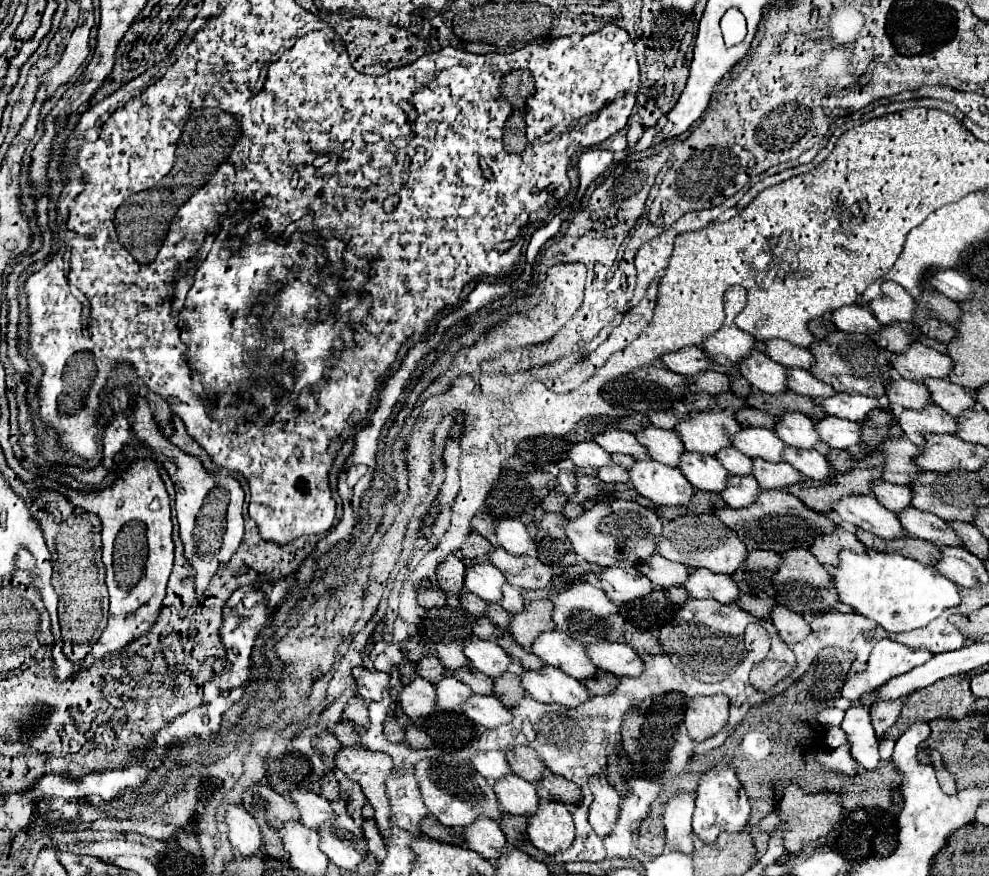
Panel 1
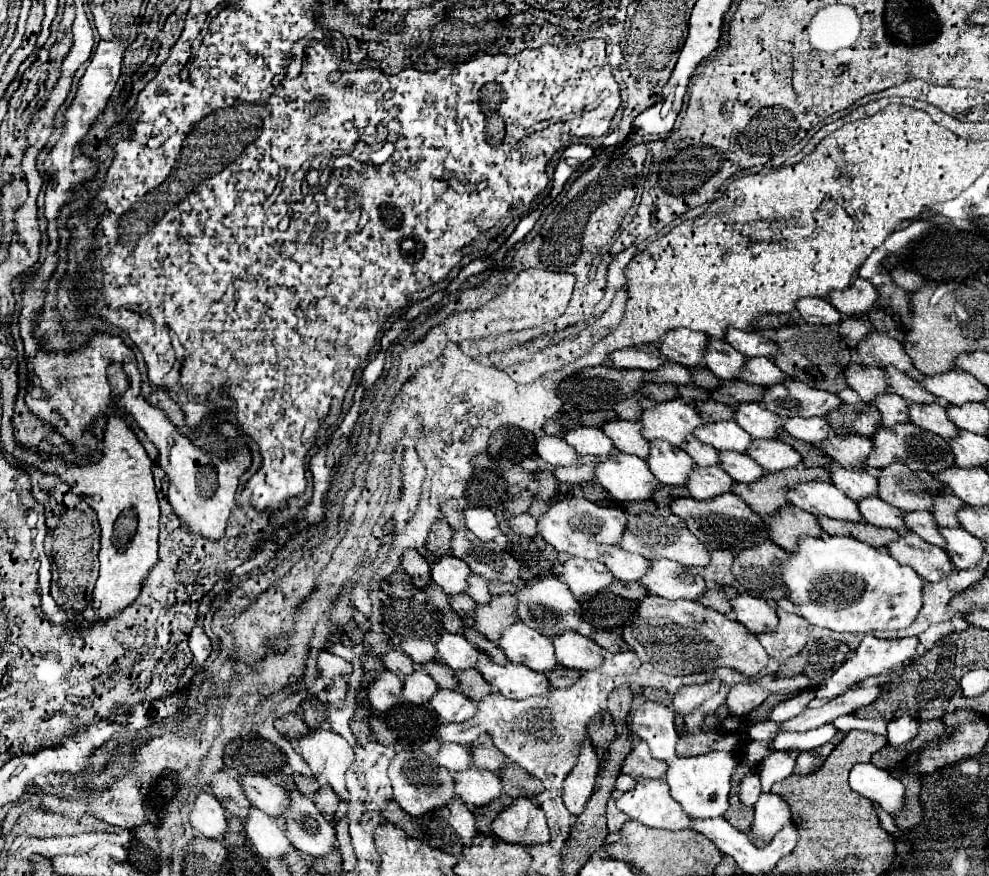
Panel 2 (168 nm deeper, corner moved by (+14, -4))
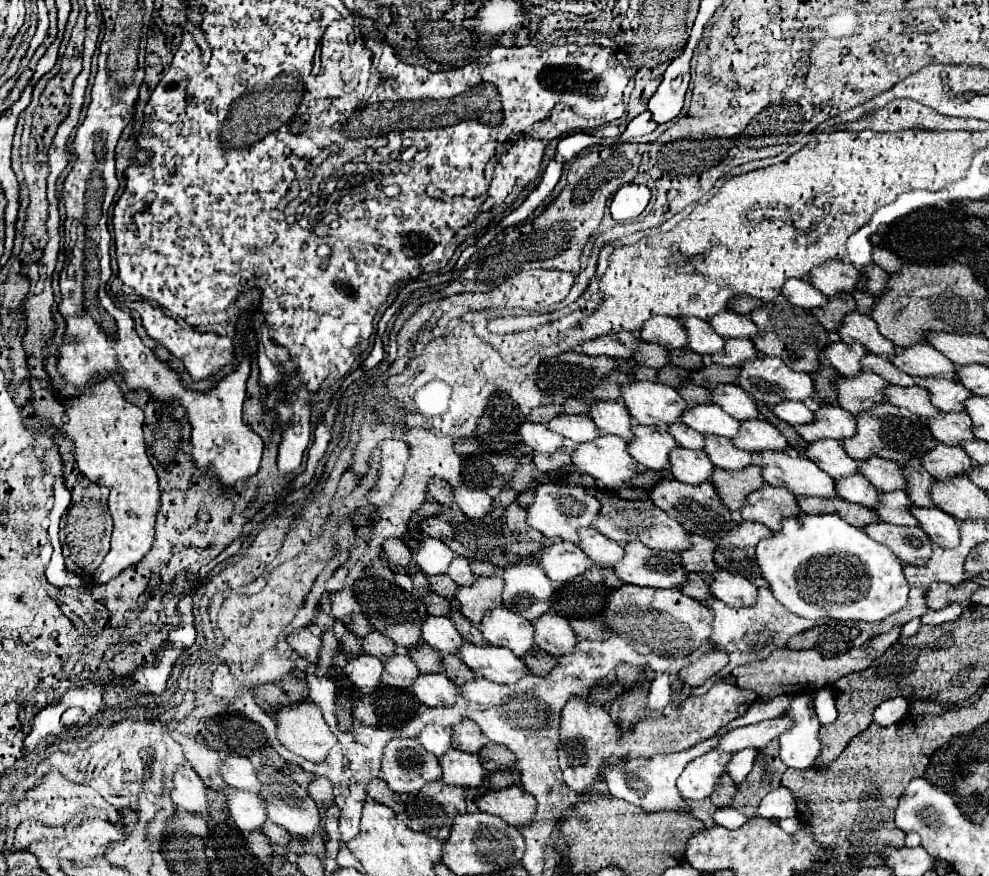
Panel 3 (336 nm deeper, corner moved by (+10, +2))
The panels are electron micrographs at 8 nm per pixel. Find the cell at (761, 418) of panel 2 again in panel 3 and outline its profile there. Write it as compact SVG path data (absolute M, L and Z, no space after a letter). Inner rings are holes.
M719 384L711 390L711 402L721 406L735 420L743 422L749 418L761 418L755 402L735 384Z

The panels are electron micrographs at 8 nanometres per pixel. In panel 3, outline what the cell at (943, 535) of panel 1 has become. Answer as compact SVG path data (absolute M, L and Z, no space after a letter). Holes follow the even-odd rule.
M861 472L835 480L835 490L839 498L867 508L871 508L873 502L877 502L877 492L879 492Z

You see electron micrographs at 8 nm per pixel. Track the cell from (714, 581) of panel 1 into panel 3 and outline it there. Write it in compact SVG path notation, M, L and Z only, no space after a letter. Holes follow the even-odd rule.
M627 542L625 544L625 554L619 562L613 566L615 576L625 582L625 584L635 584L635 586L649 586L649 588L675 588L685 582L685 570L681 570L681 560L677 558L677 552L669 550L651 550L641 542Z

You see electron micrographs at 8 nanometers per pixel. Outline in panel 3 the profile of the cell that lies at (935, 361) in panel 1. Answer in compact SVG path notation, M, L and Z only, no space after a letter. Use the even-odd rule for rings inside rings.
M849 312L841 318L837 326L837 334L845 344L861 342L869 352L879 356L893 356L895 344L879 334L875 322L859 312Z

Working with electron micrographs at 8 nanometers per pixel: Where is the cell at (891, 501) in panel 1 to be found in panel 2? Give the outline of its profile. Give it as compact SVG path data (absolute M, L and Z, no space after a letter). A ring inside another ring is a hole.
M831 464L829 470L831 470L831 482L855 502L879 494L877 478L867 470L849 472L849 468L841 468L839 464Z

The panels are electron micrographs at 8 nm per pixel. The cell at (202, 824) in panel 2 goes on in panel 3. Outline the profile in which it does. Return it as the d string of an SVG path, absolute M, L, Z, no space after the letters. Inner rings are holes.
M189 764L177 766L173 774L173 788L171 800L177 808L187 812L199 812L207 814L207 790L201 778L195 774L195 770Z

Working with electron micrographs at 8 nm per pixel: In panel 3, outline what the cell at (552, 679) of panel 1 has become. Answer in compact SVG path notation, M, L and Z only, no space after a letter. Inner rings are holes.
M463 642L459 646L459 658L475 676L485 676L497 684L515 684L527 672L523 660L501 646L473 646Z

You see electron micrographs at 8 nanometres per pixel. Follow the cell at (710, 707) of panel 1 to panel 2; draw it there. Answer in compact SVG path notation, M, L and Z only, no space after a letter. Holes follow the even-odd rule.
M709 680L709 682L699 684L699 686L683 686L675 692L673 706L675 706L677 714L685 718L695 708L699 708L699 704L703 704L705 700L709 700L717 692L719 692L719 680Z

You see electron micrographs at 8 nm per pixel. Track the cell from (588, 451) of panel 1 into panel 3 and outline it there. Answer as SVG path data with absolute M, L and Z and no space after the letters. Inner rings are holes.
M523 422L519 428L519 436L533 452L541 452L541 454L553 454L563 446L561 434L551 432L543 424Z

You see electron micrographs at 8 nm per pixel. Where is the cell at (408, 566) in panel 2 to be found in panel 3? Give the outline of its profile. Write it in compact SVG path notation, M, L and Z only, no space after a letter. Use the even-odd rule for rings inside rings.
M387 538L383 544L381 544L381 550L387 556L389 564L391 566L397 566L397 568L405 568L413 558L411 558L411 550L403 544L403 540L399 538Z

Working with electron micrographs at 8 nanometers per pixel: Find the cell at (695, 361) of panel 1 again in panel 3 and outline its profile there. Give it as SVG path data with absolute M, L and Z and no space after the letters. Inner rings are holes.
M631 332L605 334L601 338L581 342L581 352L587 356L611 356L611 358L631 358L639 340Z

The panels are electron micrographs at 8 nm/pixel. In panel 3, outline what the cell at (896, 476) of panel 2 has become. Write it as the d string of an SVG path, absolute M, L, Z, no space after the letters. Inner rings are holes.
M867 458L857 460L859 472L877 488L877 490L905 490L905 482L901 482L901 470L897 470L899 464L883 460L883 458Z

